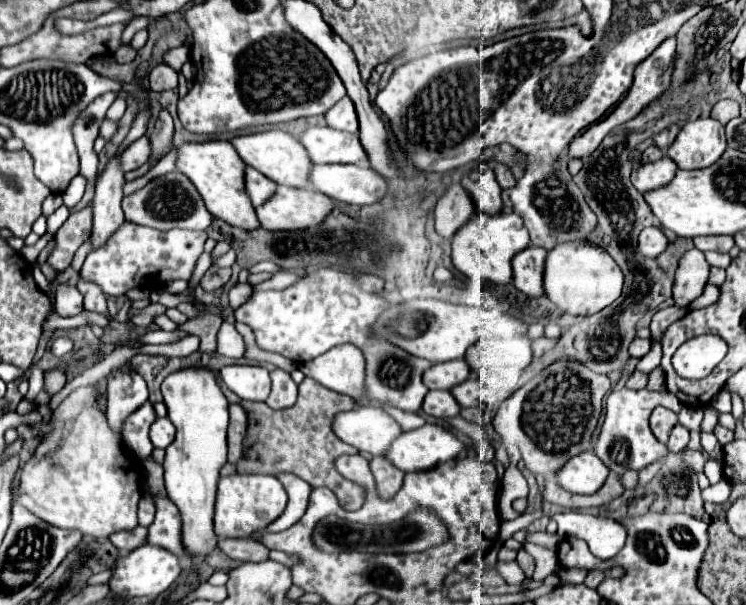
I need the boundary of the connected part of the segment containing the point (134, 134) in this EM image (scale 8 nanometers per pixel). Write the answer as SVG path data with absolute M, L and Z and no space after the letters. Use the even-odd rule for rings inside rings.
M150 108L148 110L144 110L144 112L140 112L138 114L138 118L136 118L136 122L134 122L134 126L132 126L132 130L128 132L128 136L124 138L124 142L118 146L118 150L124 150L124 148L128 148L132 142L136 142L144 132L146 132L146 124L148 124L148 116L150 116Z

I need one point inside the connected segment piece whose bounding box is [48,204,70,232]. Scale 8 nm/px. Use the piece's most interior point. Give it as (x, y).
(57, 219)

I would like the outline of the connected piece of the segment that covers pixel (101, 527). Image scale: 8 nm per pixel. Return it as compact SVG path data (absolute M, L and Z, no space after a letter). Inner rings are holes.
M100 382L92 386L82 386L70 392L60 406L52 412L52 430L38 444L32 458L20 470L20 486L16 494L16 502L30 510L40 520L54 524L64 530L78 530L84 536L106 538L118 530L132 530L138 526L138 500L142 490L142 464L132 454L126 452L122 436L114 432L106 424L106 414L102 410L102 392Z

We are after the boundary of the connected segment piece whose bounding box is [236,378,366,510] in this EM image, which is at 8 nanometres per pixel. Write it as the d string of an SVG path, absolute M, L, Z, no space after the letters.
M304 378L300 384L298 400L292 408L286 410L270 410L264 402L240 402L242 408L248 414L248 430L244 438L242 458L236 462L238 474L294 474L302 480L306 480L312 488L326 486L336 496L342 508L346 510L358 510L364 504L366 490L360 484L350 482L344 478L336 466L334 460L342 454L356 454L358 450L344 444L332 430L332 420L338 412L352 410L356 402L350 396L338 394L334 390L324 388L312 378Z

